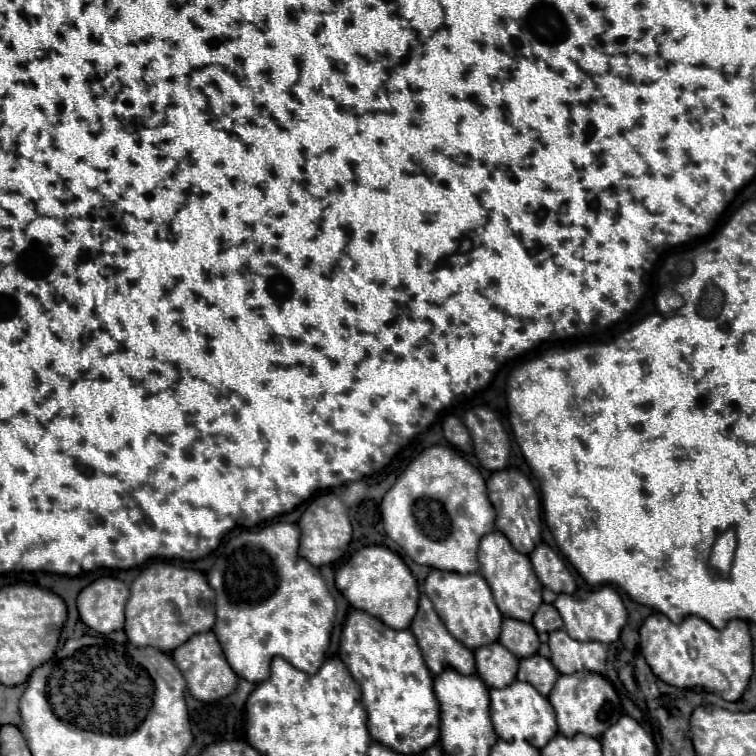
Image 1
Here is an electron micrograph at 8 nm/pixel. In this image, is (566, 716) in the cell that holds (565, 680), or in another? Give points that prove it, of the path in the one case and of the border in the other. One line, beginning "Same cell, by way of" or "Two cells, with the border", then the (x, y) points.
Same cell, by way of (568, 698), (560, 713)

